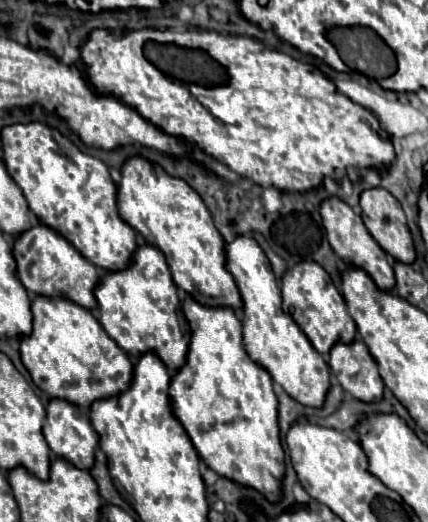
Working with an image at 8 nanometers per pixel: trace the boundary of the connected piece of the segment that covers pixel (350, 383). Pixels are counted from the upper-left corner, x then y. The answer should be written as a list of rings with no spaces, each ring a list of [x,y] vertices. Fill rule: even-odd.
[[[361,340],[351,344],[335,344],[329,352],[331,372],[337,382],[353,398],[363,402],[377,402],[383,396],[383,380],[377,364]]]

